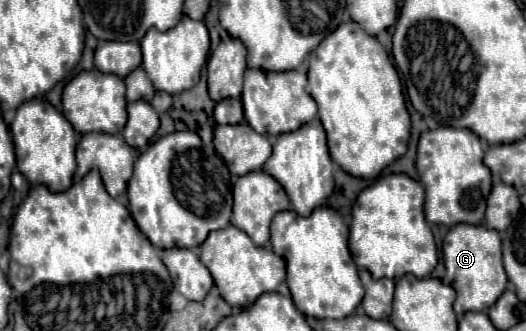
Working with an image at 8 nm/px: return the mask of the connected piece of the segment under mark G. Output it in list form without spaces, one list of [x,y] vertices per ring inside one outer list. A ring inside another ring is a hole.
[[[458,223],[450,227],[442,241],[442,254],[445,265],[443,282],[456,289],[454,311],[458,315],[466,311],[486,311],[494,301],[502,295],[508,285],[504,267],[502,267],[502,251],[500,251],[500,235],[494,229],[484,225]]]

